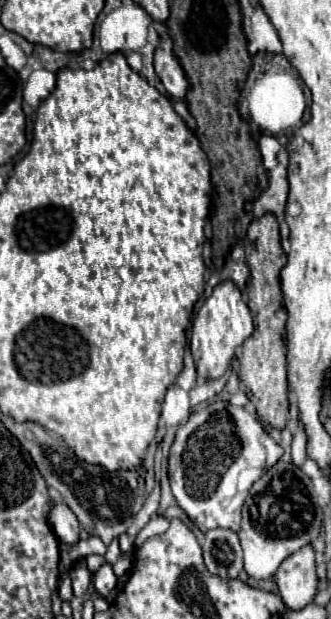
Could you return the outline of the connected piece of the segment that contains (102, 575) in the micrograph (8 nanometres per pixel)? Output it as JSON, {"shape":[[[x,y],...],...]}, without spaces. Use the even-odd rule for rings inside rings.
{"shape":[[[102,564],[98,568],[98,572],[94,574],[94,588],[102,594],[102,596],[108,596],[110,590],[116,588],[116,574],[112,572],[112,566],[110,564]]]}

